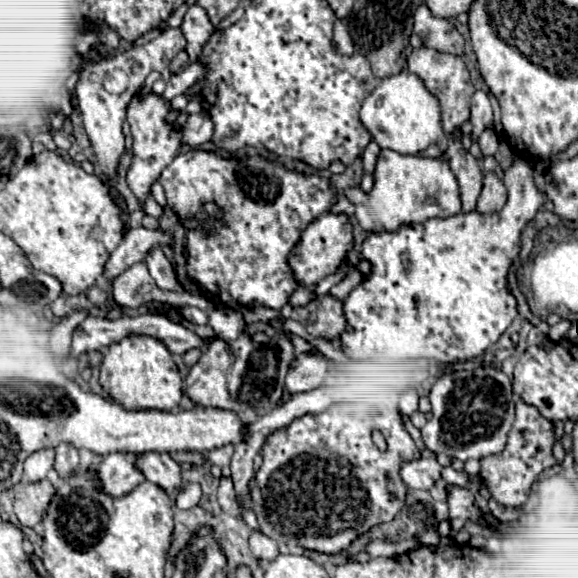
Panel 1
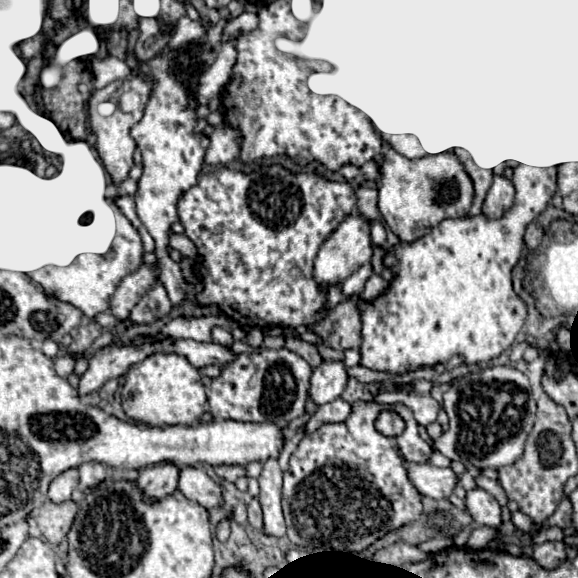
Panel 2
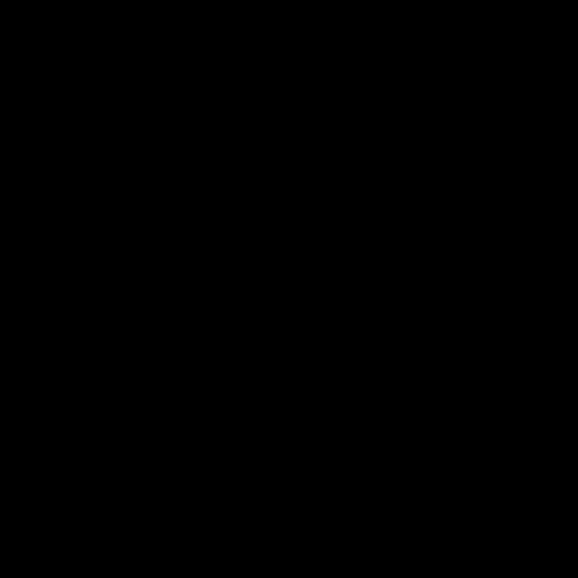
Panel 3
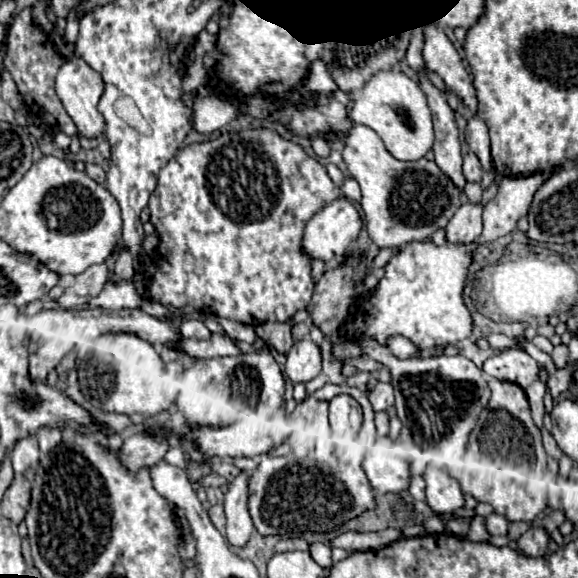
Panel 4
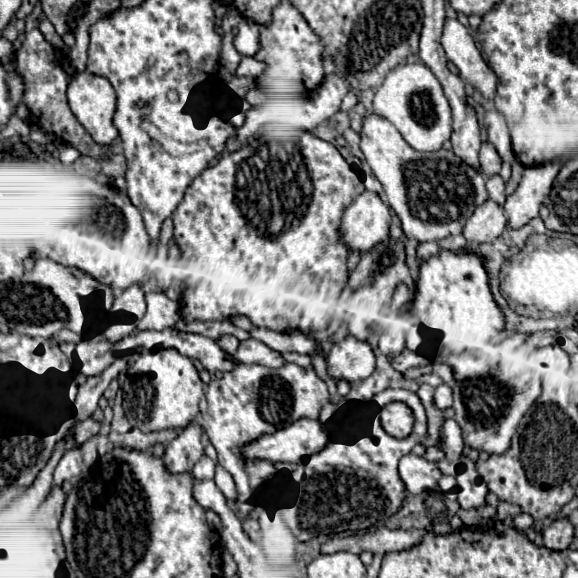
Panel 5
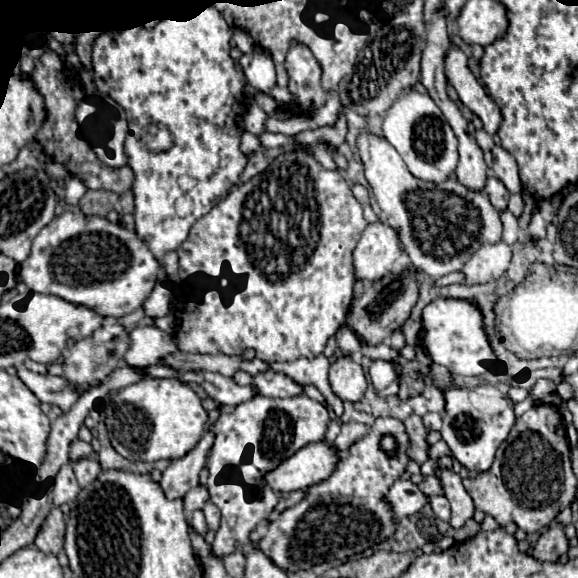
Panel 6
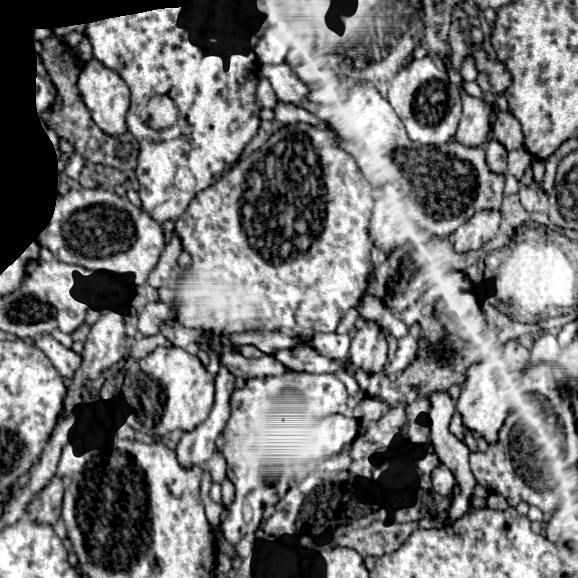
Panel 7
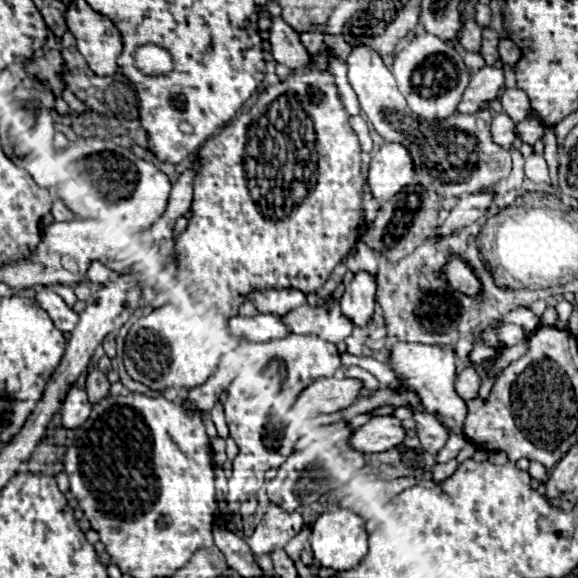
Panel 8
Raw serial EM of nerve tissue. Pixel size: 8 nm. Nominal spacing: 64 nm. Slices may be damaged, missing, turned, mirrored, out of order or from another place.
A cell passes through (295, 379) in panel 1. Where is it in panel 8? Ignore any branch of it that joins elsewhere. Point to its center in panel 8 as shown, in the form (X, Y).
(358, 302)

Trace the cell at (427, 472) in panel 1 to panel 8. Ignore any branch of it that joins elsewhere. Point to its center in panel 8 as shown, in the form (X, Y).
(381, 434)

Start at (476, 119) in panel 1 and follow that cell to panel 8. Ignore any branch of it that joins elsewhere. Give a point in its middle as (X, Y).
(515, 104)

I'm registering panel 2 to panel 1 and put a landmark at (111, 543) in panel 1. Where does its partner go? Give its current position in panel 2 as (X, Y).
(146, 560)

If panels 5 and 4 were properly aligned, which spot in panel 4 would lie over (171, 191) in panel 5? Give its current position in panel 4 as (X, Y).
(146, 178)

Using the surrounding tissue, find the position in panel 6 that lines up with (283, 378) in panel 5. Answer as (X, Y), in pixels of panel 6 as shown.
(287, 406)

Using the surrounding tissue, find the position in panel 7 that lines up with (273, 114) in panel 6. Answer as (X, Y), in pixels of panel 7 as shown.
(279, 88)

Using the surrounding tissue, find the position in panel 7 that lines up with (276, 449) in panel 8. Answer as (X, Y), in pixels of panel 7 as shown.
(276, 485)

